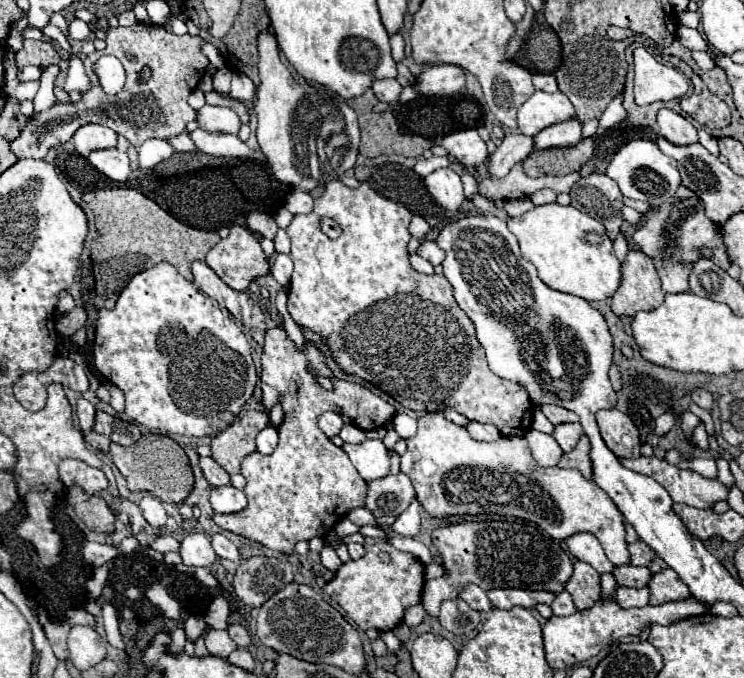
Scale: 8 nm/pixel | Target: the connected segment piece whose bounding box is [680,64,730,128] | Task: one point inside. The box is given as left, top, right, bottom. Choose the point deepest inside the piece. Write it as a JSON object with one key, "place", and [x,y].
{"place":[702,106]}

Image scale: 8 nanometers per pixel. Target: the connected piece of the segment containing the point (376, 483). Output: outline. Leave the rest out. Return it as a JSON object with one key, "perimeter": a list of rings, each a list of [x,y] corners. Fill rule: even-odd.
{"perimeter":[[[388,474],[384,478],[372,480],[368,484],[368,496],[364,506],[374,514],[374,518],[398,516],[414,500],[414,488],[406,474]]]}

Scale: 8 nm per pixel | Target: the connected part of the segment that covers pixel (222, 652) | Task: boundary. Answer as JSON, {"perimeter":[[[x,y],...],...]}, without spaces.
{"perimeter":[[[210,629],[204,635],[205,646],[212,656],[228,658],[236,650],[236,642],[230,638],[227,630]]]}

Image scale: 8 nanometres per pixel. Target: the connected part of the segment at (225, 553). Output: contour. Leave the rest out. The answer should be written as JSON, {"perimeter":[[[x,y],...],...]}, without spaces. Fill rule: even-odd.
{"perimeter":[[[214,534],[212,536],[212,548],[218,558],[228,558],[228,560],[240,560],[238,548],[224,536],[224,534]]]}

